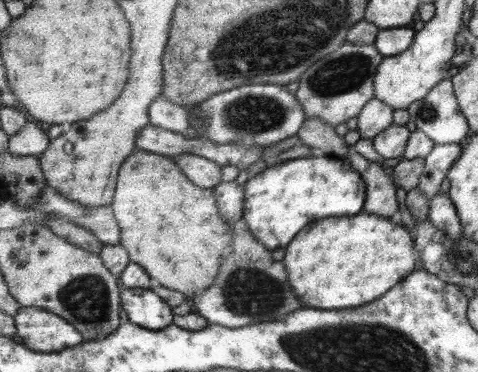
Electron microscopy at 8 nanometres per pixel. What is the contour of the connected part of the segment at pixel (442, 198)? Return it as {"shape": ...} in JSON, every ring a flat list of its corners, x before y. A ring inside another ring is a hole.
{"shape":[[440,191,430,199,428,217,432,223,450,237,458,241,462,237,462,225,454,203,446,193]]}

